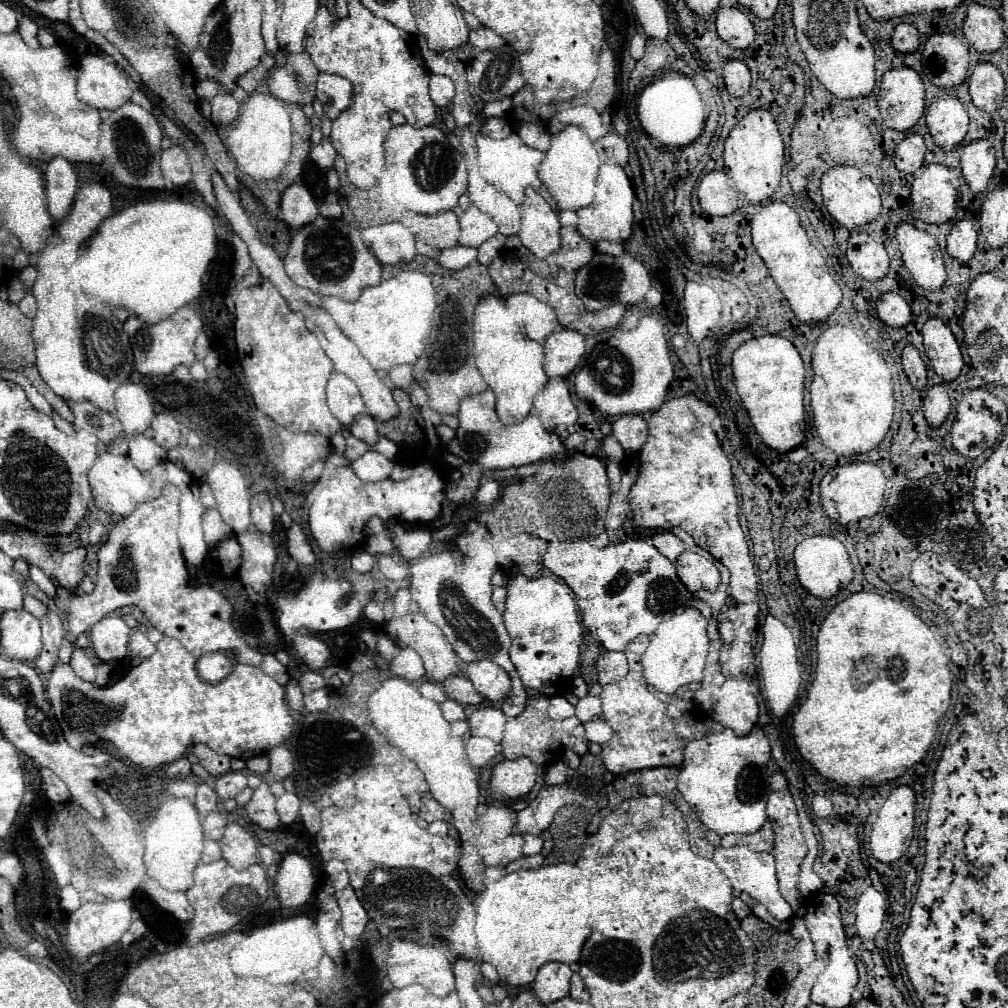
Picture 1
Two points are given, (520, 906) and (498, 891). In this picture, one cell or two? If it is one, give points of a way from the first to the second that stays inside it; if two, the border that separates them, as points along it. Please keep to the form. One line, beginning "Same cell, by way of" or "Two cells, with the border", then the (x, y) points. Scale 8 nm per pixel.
Same cell, by way of (509, 896)

